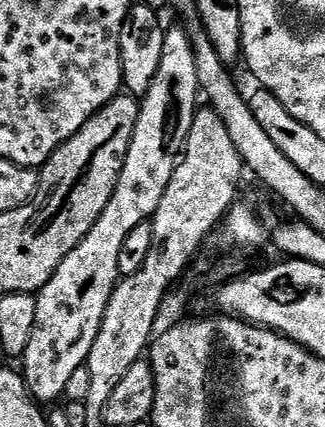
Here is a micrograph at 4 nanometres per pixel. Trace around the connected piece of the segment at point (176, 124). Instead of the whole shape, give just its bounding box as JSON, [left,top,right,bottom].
[22,29,200,403]

